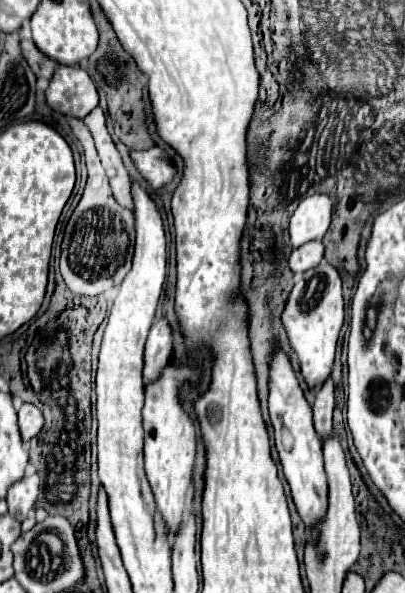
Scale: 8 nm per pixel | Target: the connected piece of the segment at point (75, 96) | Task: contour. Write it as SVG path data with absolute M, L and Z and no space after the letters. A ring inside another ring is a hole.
M60 65L46 89L48 105L70 117L84 119L100 101L90 75L80 67Z

